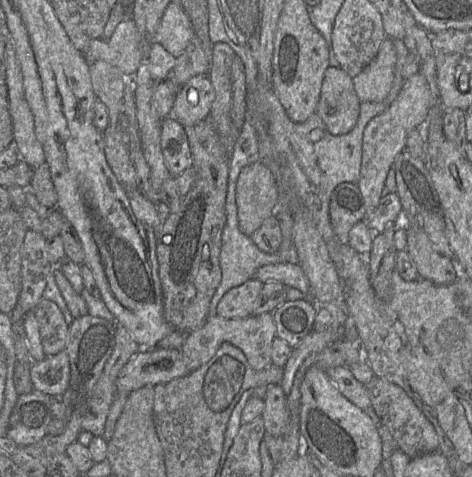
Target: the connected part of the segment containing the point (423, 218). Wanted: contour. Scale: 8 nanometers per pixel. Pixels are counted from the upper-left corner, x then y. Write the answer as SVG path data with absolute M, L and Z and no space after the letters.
M405 148L396 158L394 169L396 193L400 198L407 228L417 227L427 235L436 251L448 258L454 259L454 253L449 245L446 234L444 210L425 160L412 155Z

